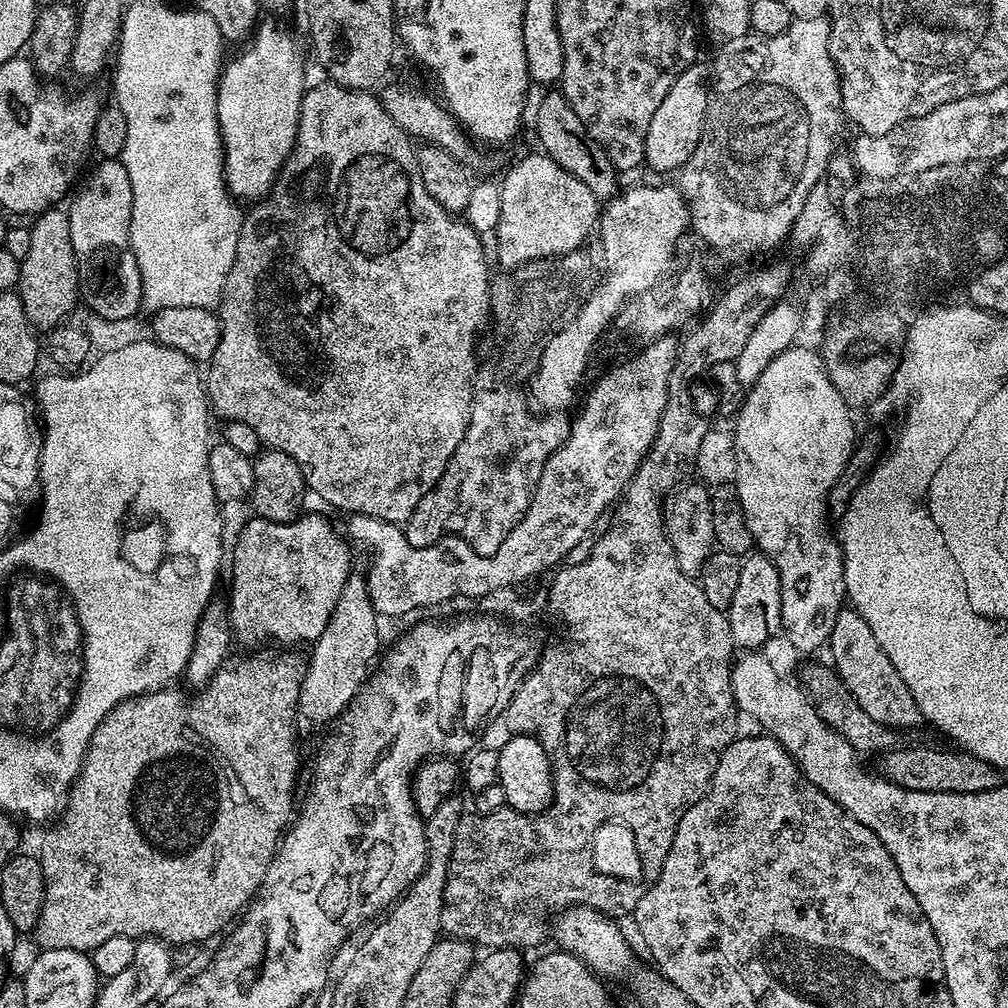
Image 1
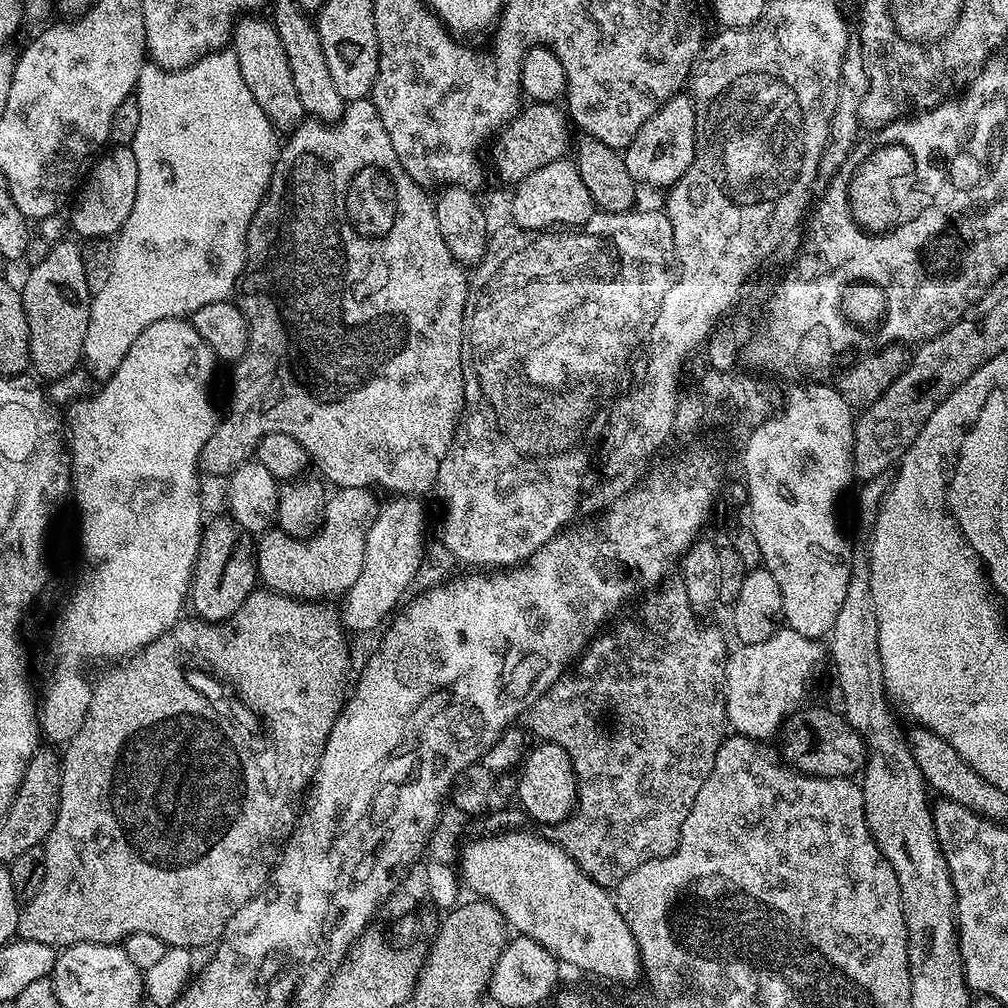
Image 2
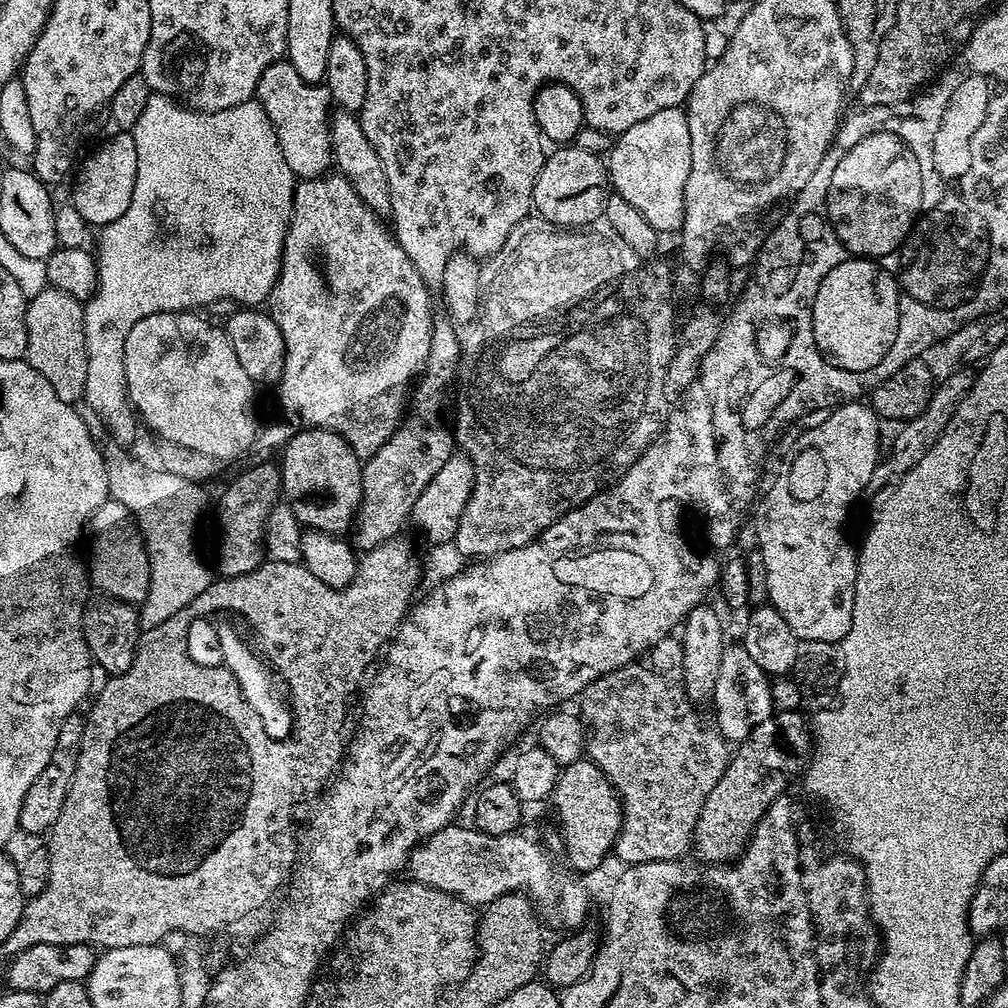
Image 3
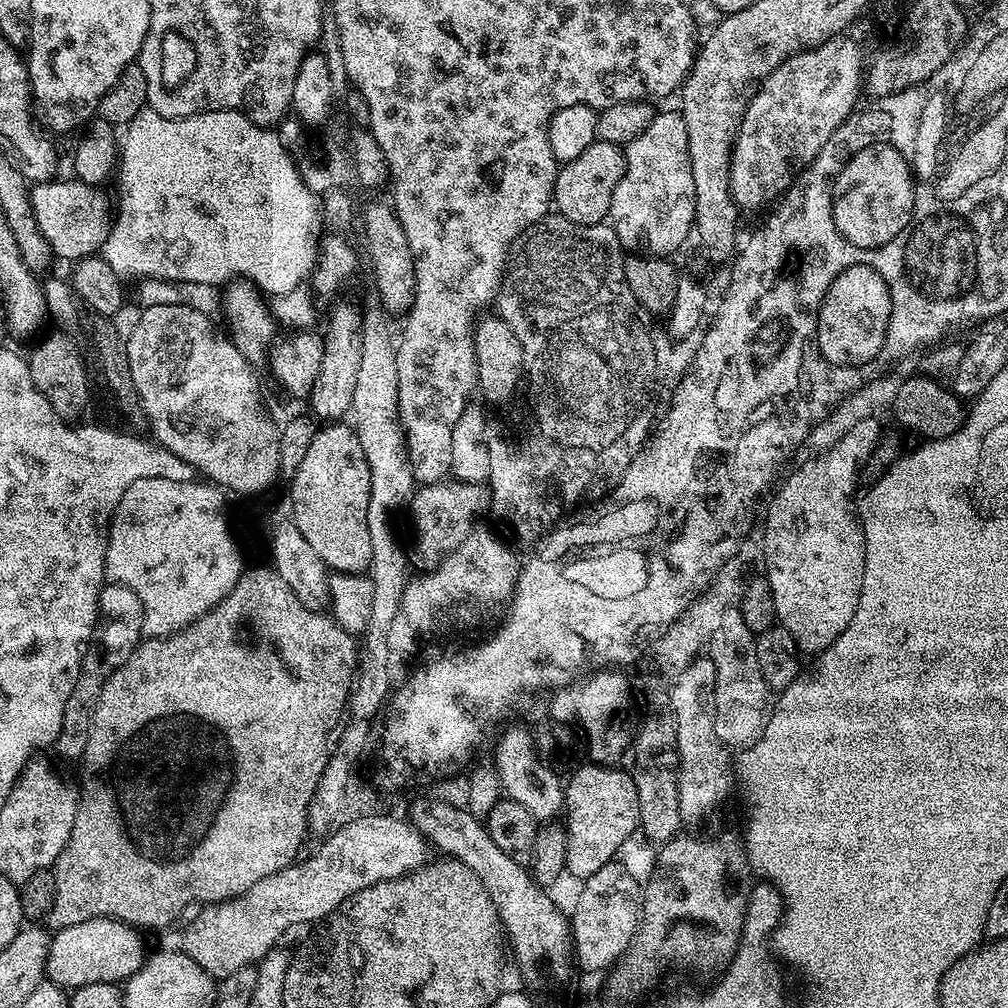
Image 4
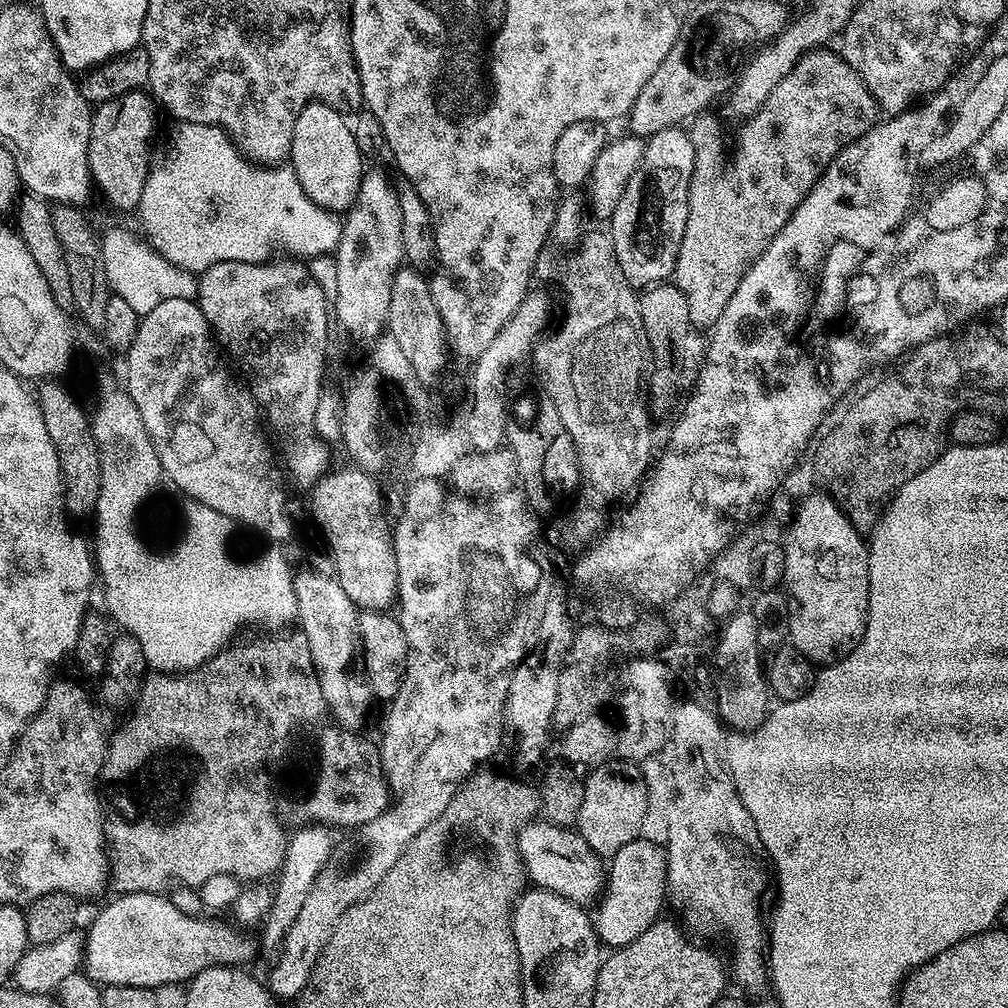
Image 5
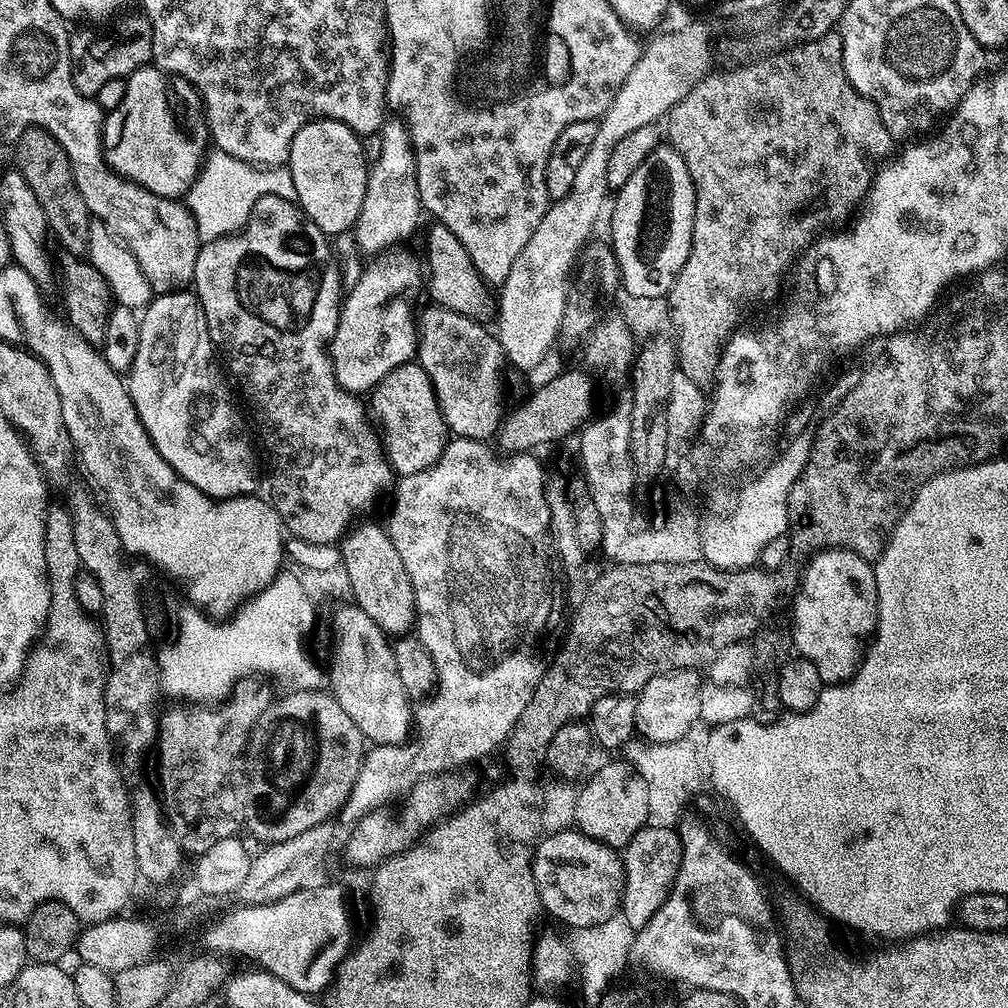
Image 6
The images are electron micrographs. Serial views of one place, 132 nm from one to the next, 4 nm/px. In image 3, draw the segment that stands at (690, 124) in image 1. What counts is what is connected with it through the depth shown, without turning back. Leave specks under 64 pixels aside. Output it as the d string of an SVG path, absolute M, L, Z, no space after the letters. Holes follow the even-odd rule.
M683 107L658 110L658 114L650 114L638 126L630 126L630 130L619 133L606 156L608 179L615 195L626 198L650 226L654 226L657 234L664 232L679 233L684 225L684 191L686 178L690 178L690 126L688 114Z

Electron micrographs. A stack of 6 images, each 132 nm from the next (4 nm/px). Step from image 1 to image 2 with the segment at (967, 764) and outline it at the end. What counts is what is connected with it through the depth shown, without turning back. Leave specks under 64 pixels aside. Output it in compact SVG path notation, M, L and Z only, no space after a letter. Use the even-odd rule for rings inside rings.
M808 706L803 709L802 715L788 716L782 728L782 735L784 734L782 756L791 767L798 772L805 772L808 776L846 776L852 778L863 773L866 767L866 741L859 732L855 732L848 725L848 721L839 711L831 712L828 708L809 708Z

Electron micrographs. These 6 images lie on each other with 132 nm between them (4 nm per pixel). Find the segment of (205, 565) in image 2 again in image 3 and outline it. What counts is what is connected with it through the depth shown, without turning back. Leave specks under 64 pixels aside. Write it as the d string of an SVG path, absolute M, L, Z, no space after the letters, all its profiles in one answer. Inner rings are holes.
M260 462L257 468L248 468L241 476L236 476L224 488L220 496L220 545L216 548L216 564L220 567L219 575L231 578L238 575L248 575L266 560L264 550L264 531L266 522L270 518L282 496L280 487L280 469L275 463Z

